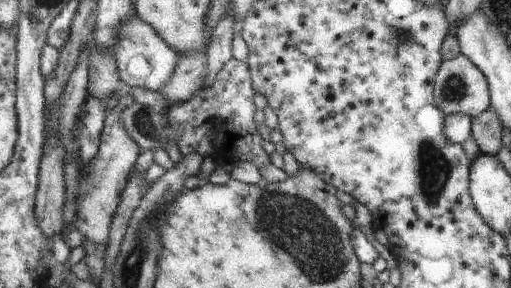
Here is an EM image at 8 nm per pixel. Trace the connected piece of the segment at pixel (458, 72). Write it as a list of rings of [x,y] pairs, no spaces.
[[[461,54],[440,62],[435,80],[433,80],[432,93],[433,104],[443,116],[460,114],[465,118],[473,118],[489,108],[489,94],[485,77],[476,66],[473,66],[472,62]]]

